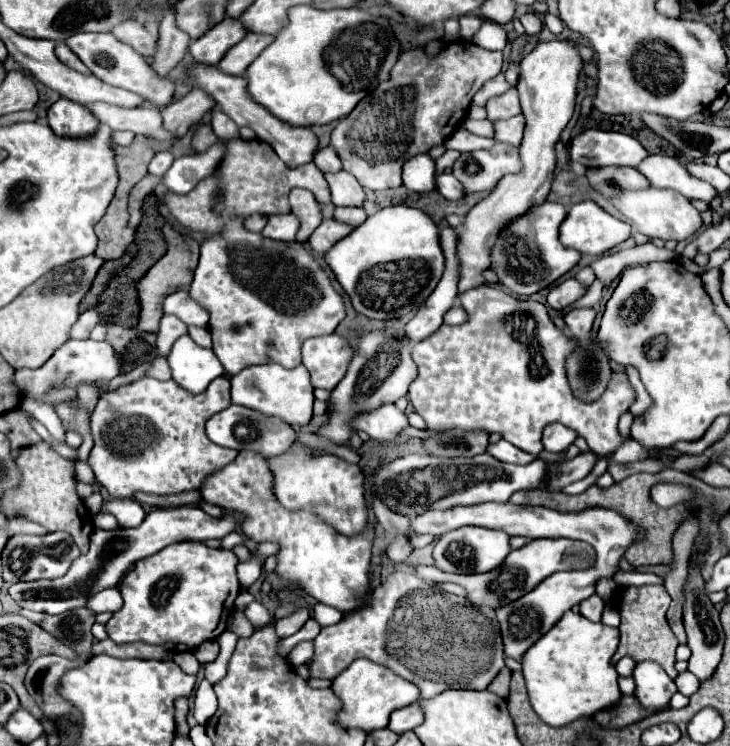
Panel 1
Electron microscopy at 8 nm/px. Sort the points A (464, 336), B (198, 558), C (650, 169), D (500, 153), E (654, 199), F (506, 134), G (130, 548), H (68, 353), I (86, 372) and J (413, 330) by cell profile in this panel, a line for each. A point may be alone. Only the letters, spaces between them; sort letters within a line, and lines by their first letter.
A
B
C
D
E
F
G
H I
J

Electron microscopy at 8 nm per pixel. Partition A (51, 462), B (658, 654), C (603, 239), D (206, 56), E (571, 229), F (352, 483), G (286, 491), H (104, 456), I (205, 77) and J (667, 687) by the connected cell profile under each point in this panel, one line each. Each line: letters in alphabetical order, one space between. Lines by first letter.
A
B
C E
D
F G
H
I
J

